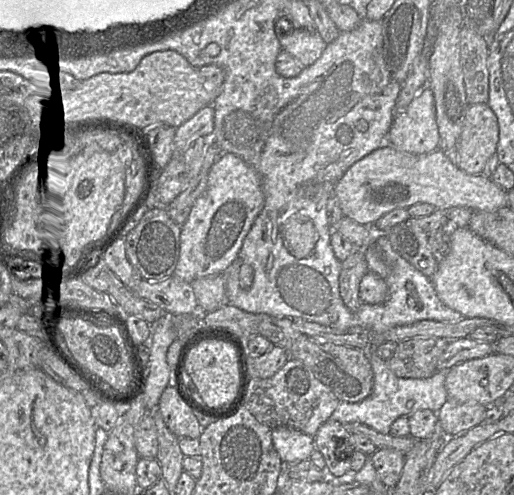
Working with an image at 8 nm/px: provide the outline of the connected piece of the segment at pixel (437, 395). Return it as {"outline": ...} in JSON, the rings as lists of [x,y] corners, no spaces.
{"outline":[[[374,348],[362,349],[366,351],[370,361],[374,382],[371,393],[362,401],[349,403],[340,401],[330,419],[344,425],[354,422],[366,424],[382,434],[388,434],[392,423],[399,417],[411,416],[418,410],[429,409],[438,412],[448,399],[445,389],[445,378],[448,368],[437,371],[429,378],[400,378],[387,366],[386,361],[374,353]]]}

